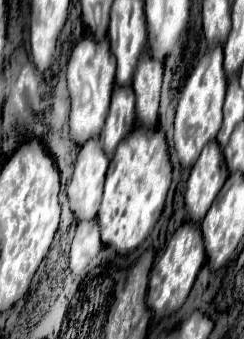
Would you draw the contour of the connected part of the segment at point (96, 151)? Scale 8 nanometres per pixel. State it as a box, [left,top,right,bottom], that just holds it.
[67,138,109,220]

